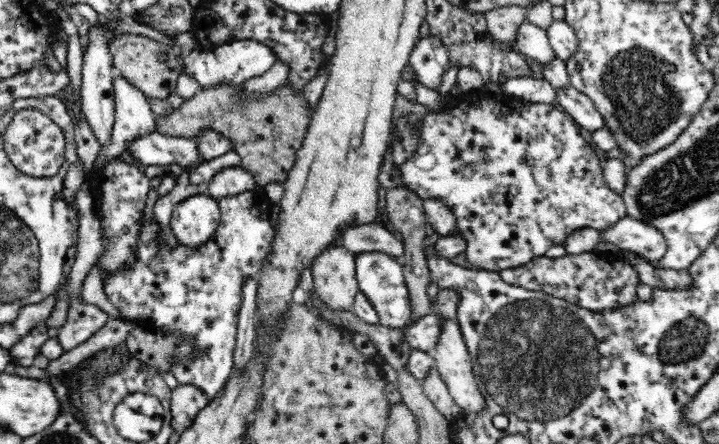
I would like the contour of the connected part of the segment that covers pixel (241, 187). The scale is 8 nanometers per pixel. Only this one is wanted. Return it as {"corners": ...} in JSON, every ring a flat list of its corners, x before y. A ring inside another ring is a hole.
{"corners":[[224,168,210,180,208,195,220,199,226,198,226,196,236,196,236,194,242,194,242,192,262,192,263,188,254,180,250,172,247,172,244,168]]}

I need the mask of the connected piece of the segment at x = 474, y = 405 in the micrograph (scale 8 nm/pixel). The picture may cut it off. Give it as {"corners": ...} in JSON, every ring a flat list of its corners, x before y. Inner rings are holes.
{"corners":[[438,318,441,318,440,321,442,321,442,334,440,334,440,340,436,342,436,348,432,351,437,372,446,383,454,402,463,412,480,412,486,408,486,399,484,399,484,392,479,388,479,382,474,375,471,354,467,349,459,324,456,319]]}

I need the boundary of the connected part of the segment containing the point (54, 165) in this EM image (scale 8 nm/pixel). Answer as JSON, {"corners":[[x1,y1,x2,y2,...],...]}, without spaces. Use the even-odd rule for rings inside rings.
{"corners":[[26,109,16,112,5,132,4,150,15,168,34,178,59,174,65,162,66,141,63,130,43,112]]}

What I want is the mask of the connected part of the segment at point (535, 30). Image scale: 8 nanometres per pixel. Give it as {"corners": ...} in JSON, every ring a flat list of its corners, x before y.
{"corners":[[528,20,520,24,516,43,512,44,512,47,516,52,538,61,543,66,557,58,557,53,551,48,547,32]]}

